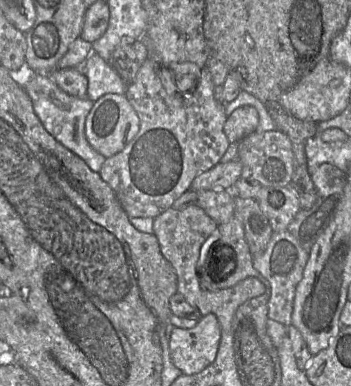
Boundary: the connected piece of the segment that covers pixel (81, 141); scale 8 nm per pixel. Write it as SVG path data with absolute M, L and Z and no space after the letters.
M35 74L22 86L33 103L36 115L45 129L63 146L79 156L91 170L100 173L107 158L98 153L88 142L85 135L86 117L94 102L88 97L78 98L61 90L50 75Z

